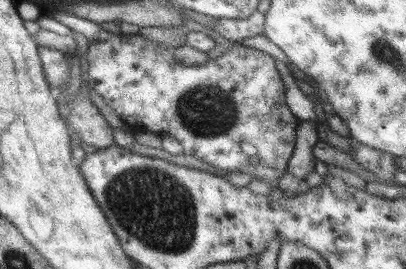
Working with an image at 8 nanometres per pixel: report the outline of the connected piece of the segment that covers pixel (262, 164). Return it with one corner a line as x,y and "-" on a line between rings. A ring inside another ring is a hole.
120,34
120,38
110,37
104,41
90,42
87,46
86,58
88,63
88,84
98,93
102,100
114,110
115,114
126,124
128,130
134,134
136,132
155,132
158,135
170,135
170,137
176,139
180,146
182,146
183,154
193,156
196,159
200,159
207,165
216,167
220,170
229,170
230,172
248,172
255,173
255,171
261,171
261,177
264,182
268,182
268,186
271,189
275,188
278,184
278,178
287,171
287,163
290,159
294,148
296,126
298,126
300,120
296,118
286,106
285,101
285,88
276,69
275,58
263,53
258,49
250,47
243,47
243,45
232,44
226,48
222,55
216,57
214,60
208,60
203,65
186,65
180,64
174,60
173,50
170,47
163,46
161,43
154,42
148,38
144,38
137,34
-
246,142
246,144
252,144
256,148
256,154
247,156
242,152
240,143

